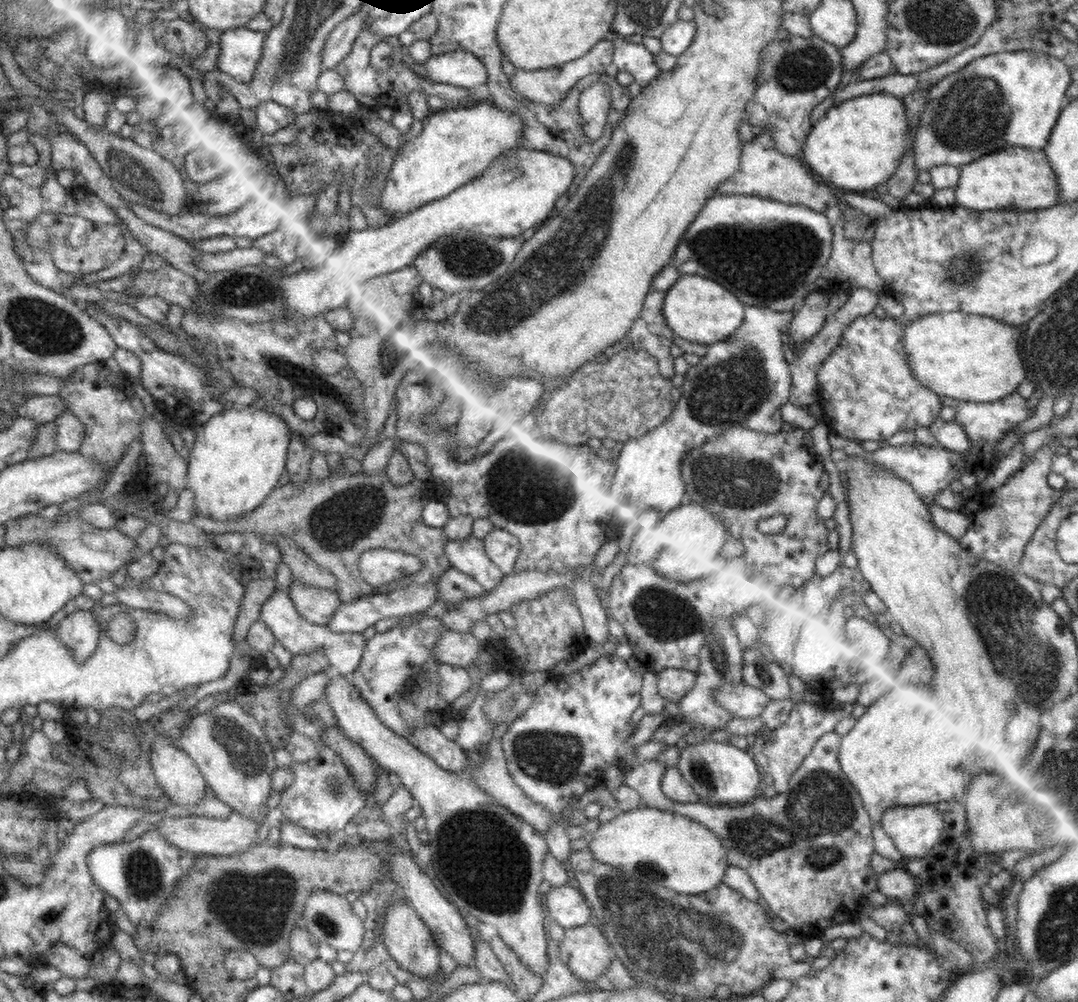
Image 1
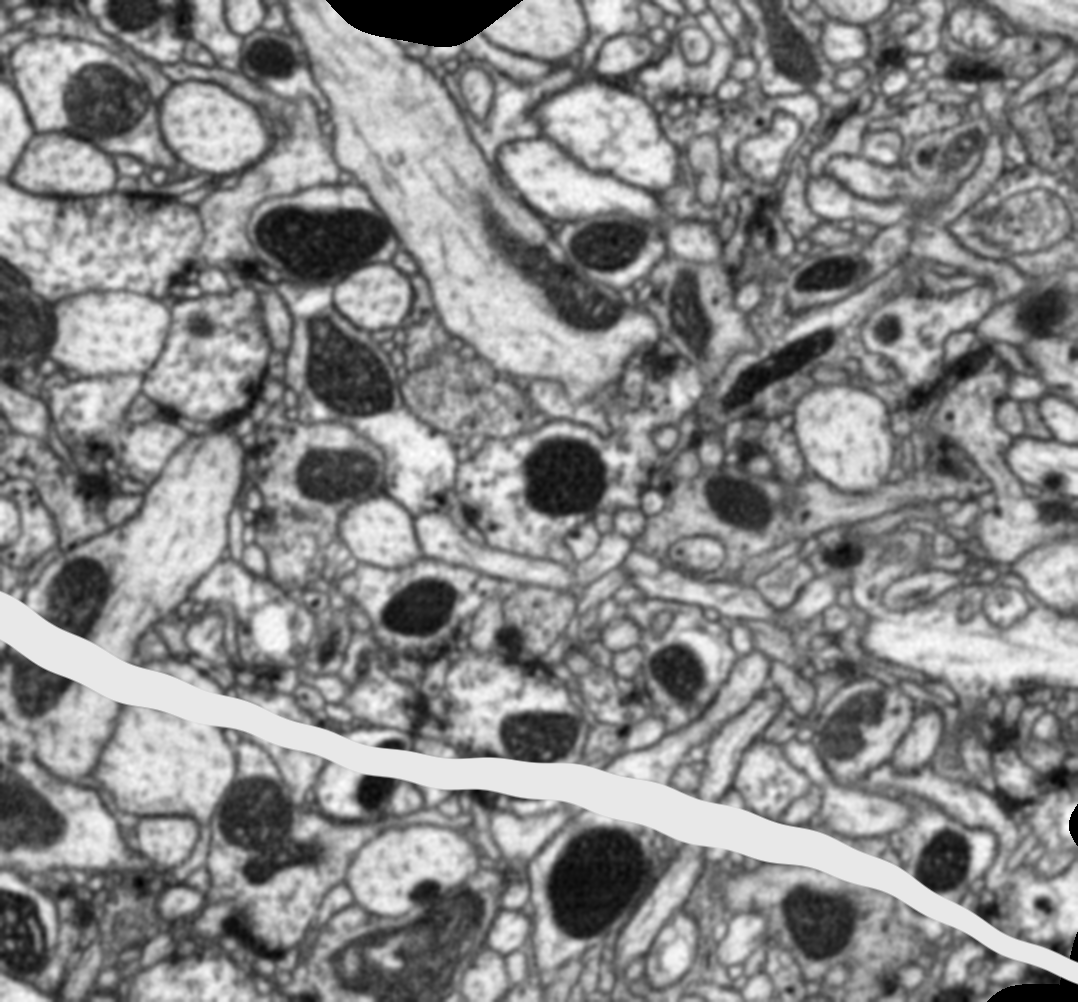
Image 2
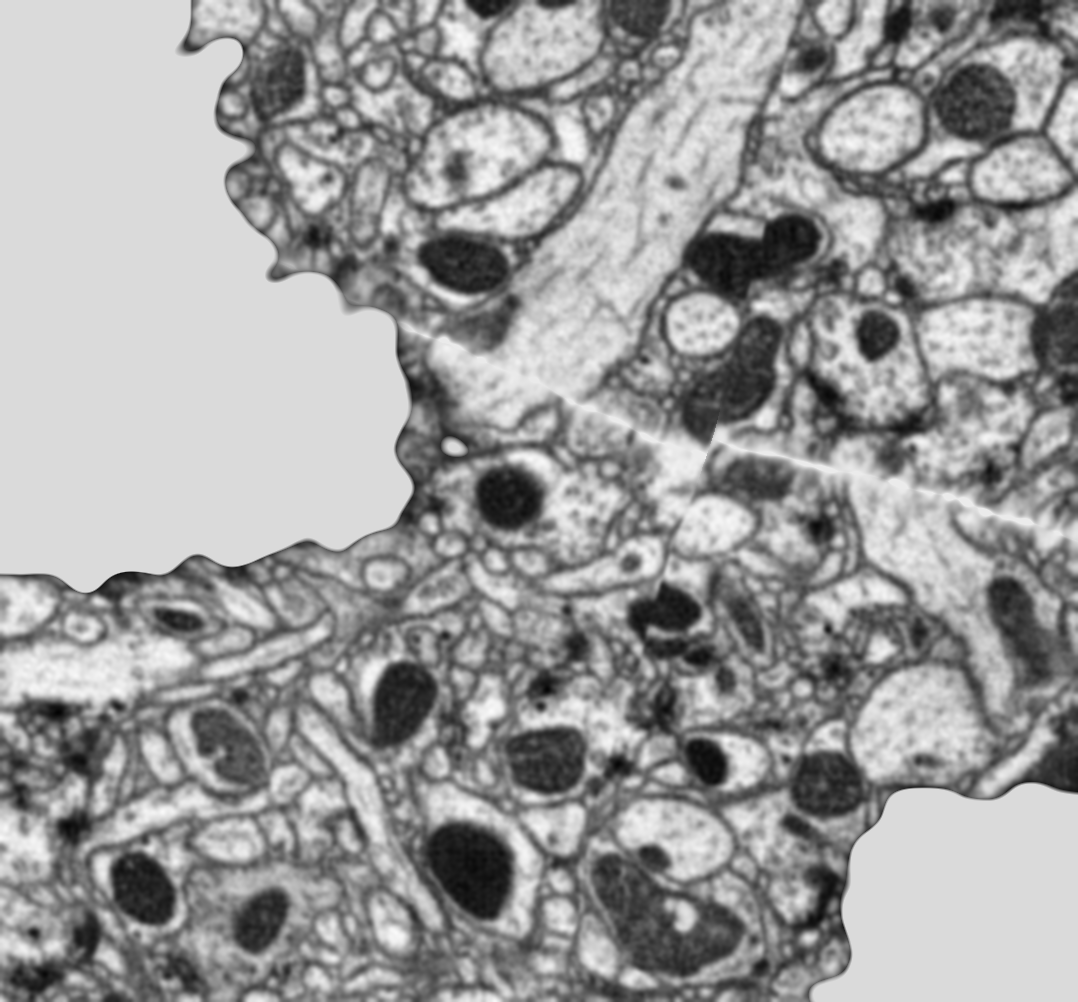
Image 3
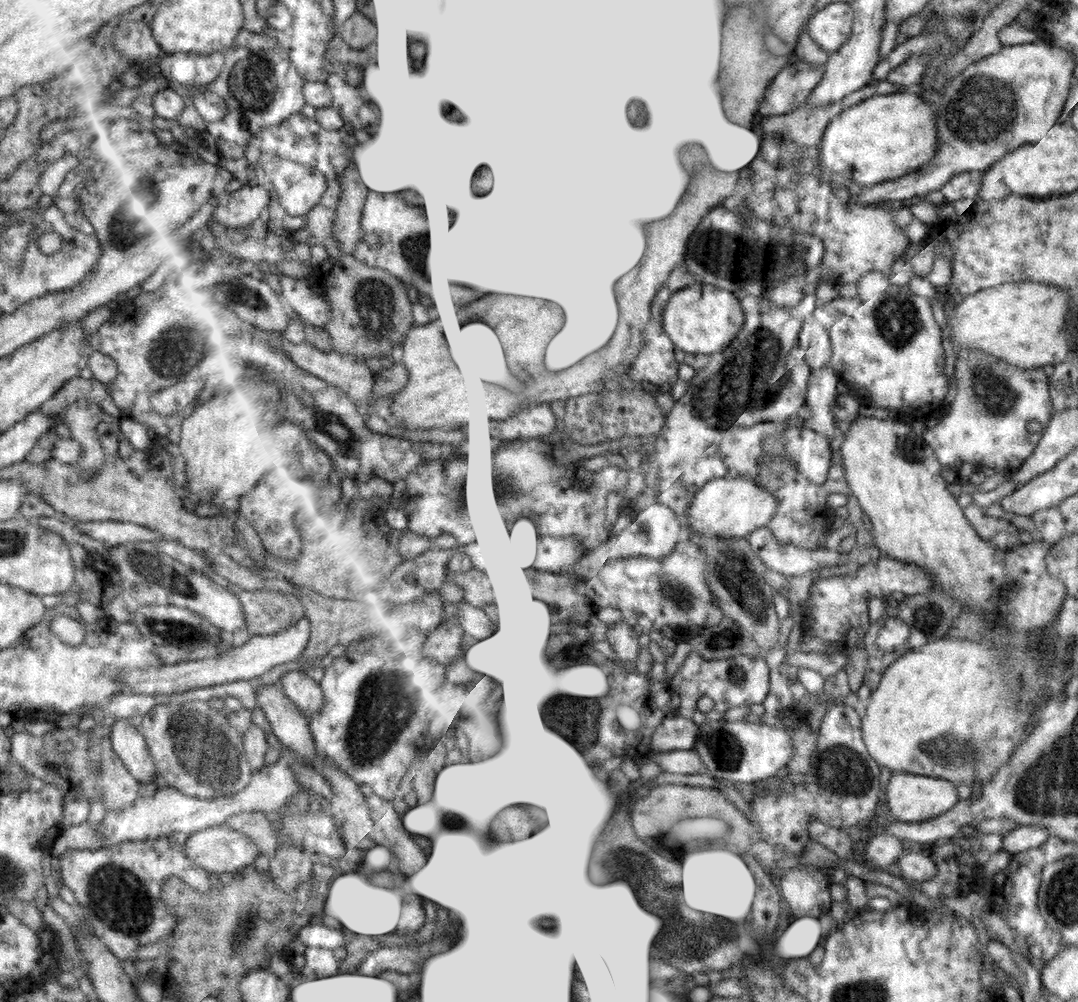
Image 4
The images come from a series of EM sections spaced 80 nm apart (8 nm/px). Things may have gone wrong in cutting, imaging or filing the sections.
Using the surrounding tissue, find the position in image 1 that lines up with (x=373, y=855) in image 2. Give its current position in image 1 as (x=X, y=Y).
(x=704, y=837)

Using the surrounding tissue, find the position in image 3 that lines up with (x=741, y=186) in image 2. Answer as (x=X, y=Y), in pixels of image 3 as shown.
(x=333, y=210)

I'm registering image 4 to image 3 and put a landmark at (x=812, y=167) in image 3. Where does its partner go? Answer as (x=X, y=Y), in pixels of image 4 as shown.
(x=809, y=181)

